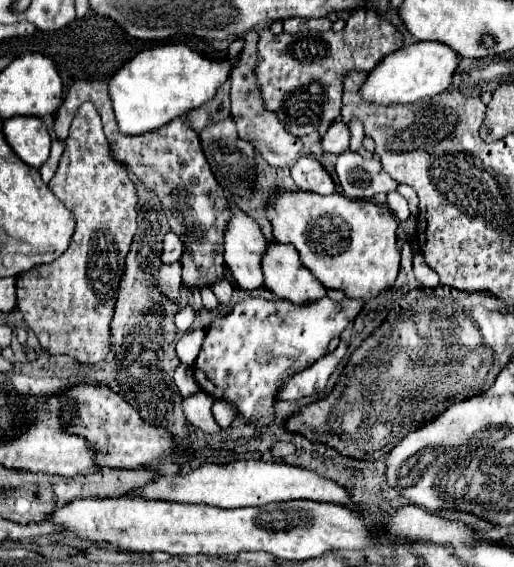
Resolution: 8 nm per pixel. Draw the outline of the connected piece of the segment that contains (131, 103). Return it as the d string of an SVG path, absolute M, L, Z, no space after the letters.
M182 44L154 46L130 58L130 62L108 80L108 94L120 130L124 134L144 134L206 104L228 76L228 60L212 62Z

